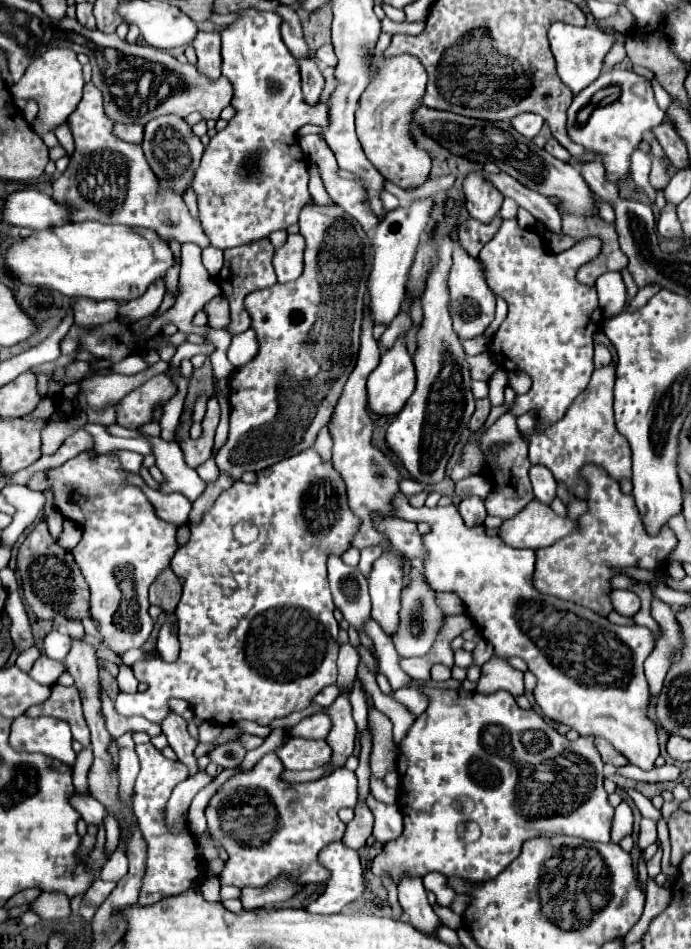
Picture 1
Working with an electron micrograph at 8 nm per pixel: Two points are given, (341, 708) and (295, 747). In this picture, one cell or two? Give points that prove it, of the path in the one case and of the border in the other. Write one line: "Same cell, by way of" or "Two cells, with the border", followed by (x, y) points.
Two cells, with the border (326, 739), (328, 746), (330, 746), (330, 748), (332, 749), (332, 757), (329, 759), (327, 765)

